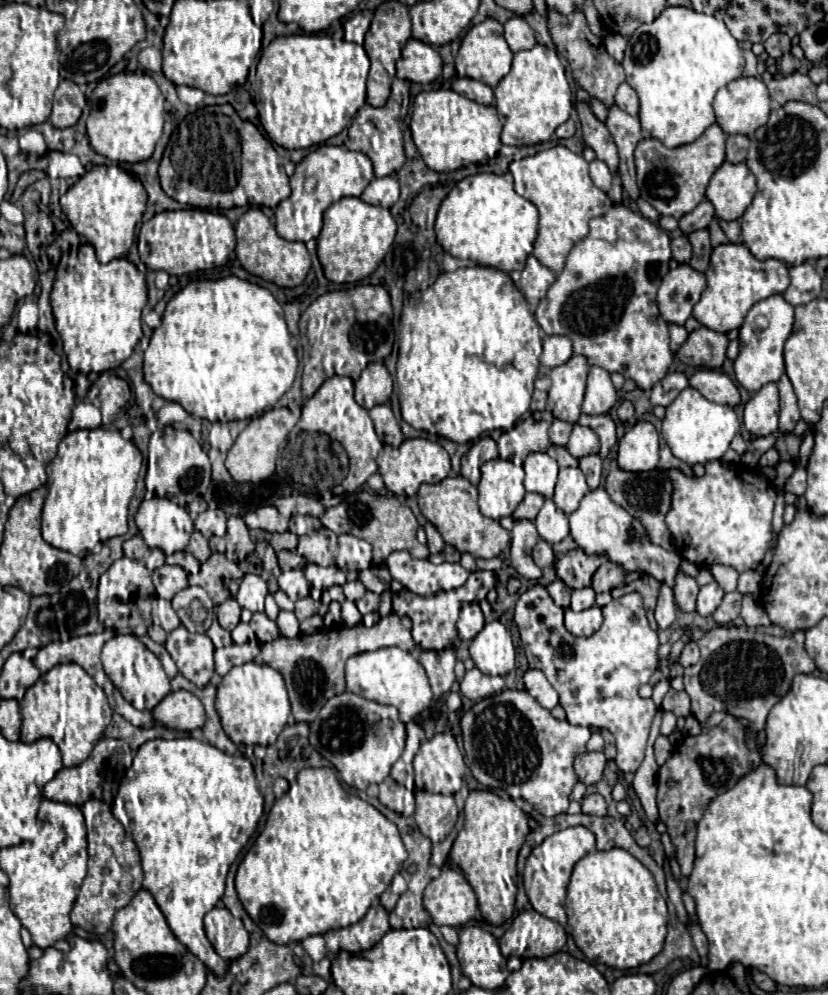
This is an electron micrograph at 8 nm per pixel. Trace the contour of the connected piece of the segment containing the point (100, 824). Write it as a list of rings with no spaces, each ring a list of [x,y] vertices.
[[[92,799],[90,803],[94,805],[94,817],[88,819],[88,875],[70,911],[70,921],[88,933],[104,935],[112,925],[114,913],[126,907],[136,891],[142,889],[142,867],[136,843],[126,835],[122,823],[112,815],[110,807],[98,799]]]

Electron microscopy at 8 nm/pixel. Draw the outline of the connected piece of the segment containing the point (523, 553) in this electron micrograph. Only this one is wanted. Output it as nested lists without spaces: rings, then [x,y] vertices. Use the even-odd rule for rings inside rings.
[[[516,519],[514,529],[510,531],[512,543],[510,543],[510,563],[512,567],[528,579],[538,579],[542,575],[540,567],[532,561],[532,547],[538,543],[538,531],[536,525],[528,519]]]

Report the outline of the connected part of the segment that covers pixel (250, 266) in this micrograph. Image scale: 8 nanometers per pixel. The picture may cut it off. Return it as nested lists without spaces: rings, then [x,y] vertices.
[[[248,209],[236,223],[236,255],[238,261],[242,263],[242,267],[264,279],[264,281],[272,281],[280,287],[296,287],[306,279],[306,273],[310,270],[310,253],[306,249],[306,245],[302,241],[286,241],[282,239],[272,221],[260,211],[260,209]]]

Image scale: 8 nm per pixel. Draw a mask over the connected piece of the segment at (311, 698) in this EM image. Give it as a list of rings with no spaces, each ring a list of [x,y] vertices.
[[[390,613],[388,617],[382,617],[376,625],[366,627],[358,623],[356,627],[340,627],[340,629],[326,629],[314,635],[298,635],[294,639],[278,637],[276,641],[264,643],[260,655],[254,659],[256,663],[266,663],[280,671],[280,675],[286,681],[286,689],[290,695],[292,715],[296,721],[310,723],[320,713],[320,707],[332,697],[340,695],[346,689],[344,683],[344,663],[350,655],[374,651],[380,647],[400,647],[404,651],[414,653],[416,643],[410,635],[410,631],[400,623],[400,617],[396,613]]]

